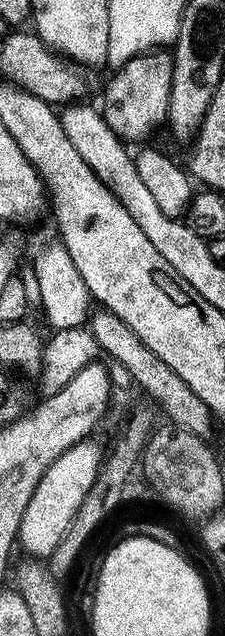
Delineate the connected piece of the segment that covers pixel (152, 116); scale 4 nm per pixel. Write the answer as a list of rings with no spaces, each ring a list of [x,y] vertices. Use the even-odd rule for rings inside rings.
[[[167,49],[148,50],[126,60],[126,64],[111,71],[112,79],[104,86],[102,113],[108,127],[125,143],[148,138],[168,120],[170,84],[174,80],[174,64]]]

